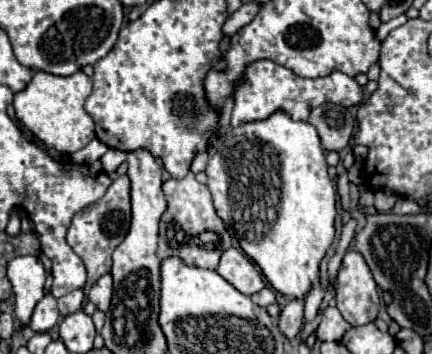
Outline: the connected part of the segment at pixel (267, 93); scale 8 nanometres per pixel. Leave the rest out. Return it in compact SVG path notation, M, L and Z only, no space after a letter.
M262 60L262 62L252 62L246 68L246 74L234 94L234 112L232 112L232 126L240 126L244 122L254 122L268 118L272 112L286 110L294 120L306 120L310 110L324 104L324 102L334 102L342 104L346 108L356 106L362 102L362 88L358 82L342 72L334 72L326 78L302 78L296 76L292 70L272 62L272 60Z

